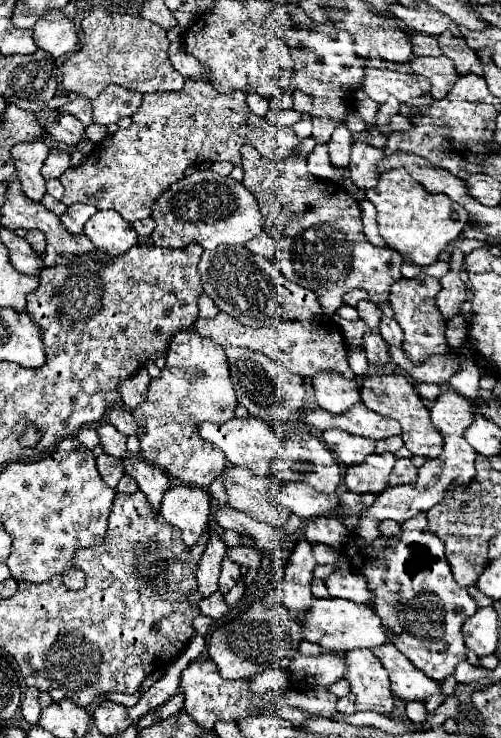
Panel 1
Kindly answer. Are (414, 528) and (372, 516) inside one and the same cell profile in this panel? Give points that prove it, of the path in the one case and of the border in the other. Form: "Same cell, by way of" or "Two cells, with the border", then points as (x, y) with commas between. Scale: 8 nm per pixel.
Two cells, with the border (401, 523), (404, 523), (405, 521), (408, 521), (409, 519), (412, 519), (413, 517), (420, 515), (421, 513), (426, 514)

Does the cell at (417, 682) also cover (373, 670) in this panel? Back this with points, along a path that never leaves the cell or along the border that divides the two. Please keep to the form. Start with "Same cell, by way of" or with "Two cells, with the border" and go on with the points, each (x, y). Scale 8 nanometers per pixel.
Two cells, with the border (373, 650), (373, 653), (381, 660), (383, 667), (385, 667), (385, 669), (387, 670), (390, 681), (390, 688), (391, 691), (394, 693), (394, 696)

